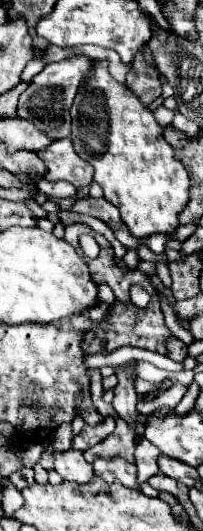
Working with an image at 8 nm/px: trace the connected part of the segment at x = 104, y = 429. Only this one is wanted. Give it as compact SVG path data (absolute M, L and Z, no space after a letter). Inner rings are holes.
M106 417L106 419L104 419L102 423L98 423L98 425L86 425L78 435L74 435L74 439L72 439L72 449L84 451L86 447L100 443L104 437L108 437L108 435L114 431L114 427L116 427L114 417Z

